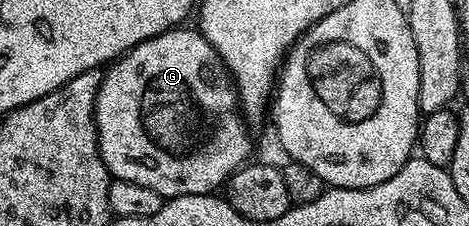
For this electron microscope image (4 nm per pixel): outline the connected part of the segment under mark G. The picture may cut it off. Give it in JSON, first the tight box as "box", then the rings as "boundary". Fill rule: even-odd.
{"box":[95,26,251,198],"boundary":[[[176,26],[170,28],[168,32],[162,32],[159,36],[149,38],[138,44],[137,47],[130,48],[130,50],[123,53],[118,60],[106,69],[95,103],[95,129],[99,134],[99,153],[105,162],[105,166],[111,171],[112,177],[125,182],[137,182],[137,186],[149,186],[149,190],[157,190],[157,194],[161,194],[164,198],[211,194],[222,189],[226,185],[227,179],[238,168],[242,168],[244,164],[248,163],[250,156],[247,155],[251,152],[251,136],[247,133],[248,121],[241,111],[241,101],[237,95],[232,77],[221,71],[219,56],[202,32],[194,27],[191,27],[192,29],[187,27]]]}

